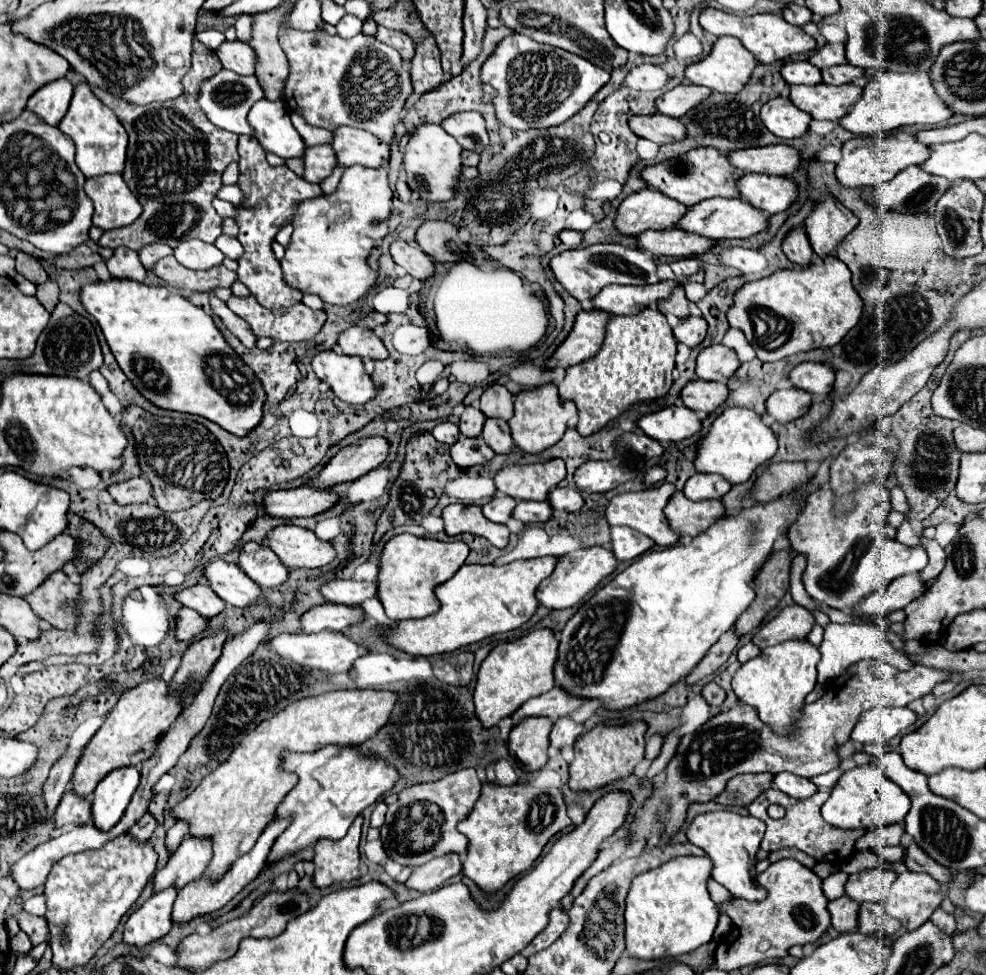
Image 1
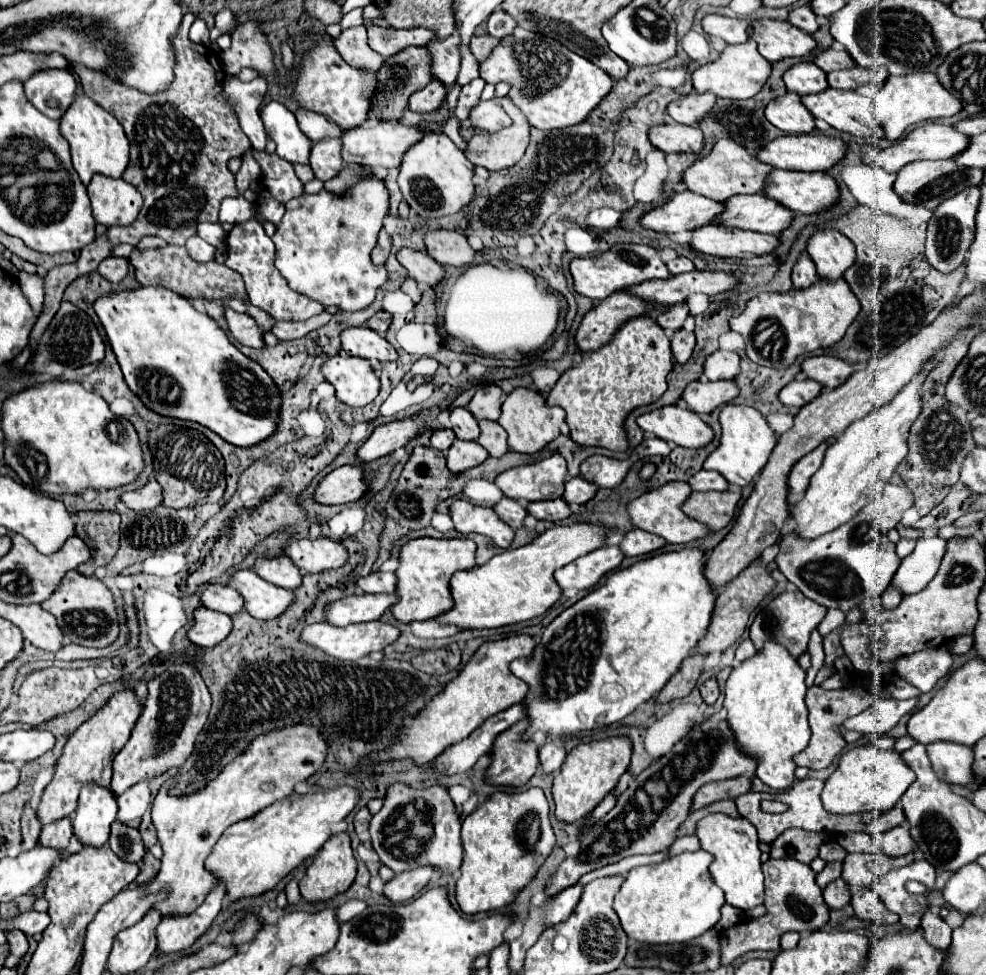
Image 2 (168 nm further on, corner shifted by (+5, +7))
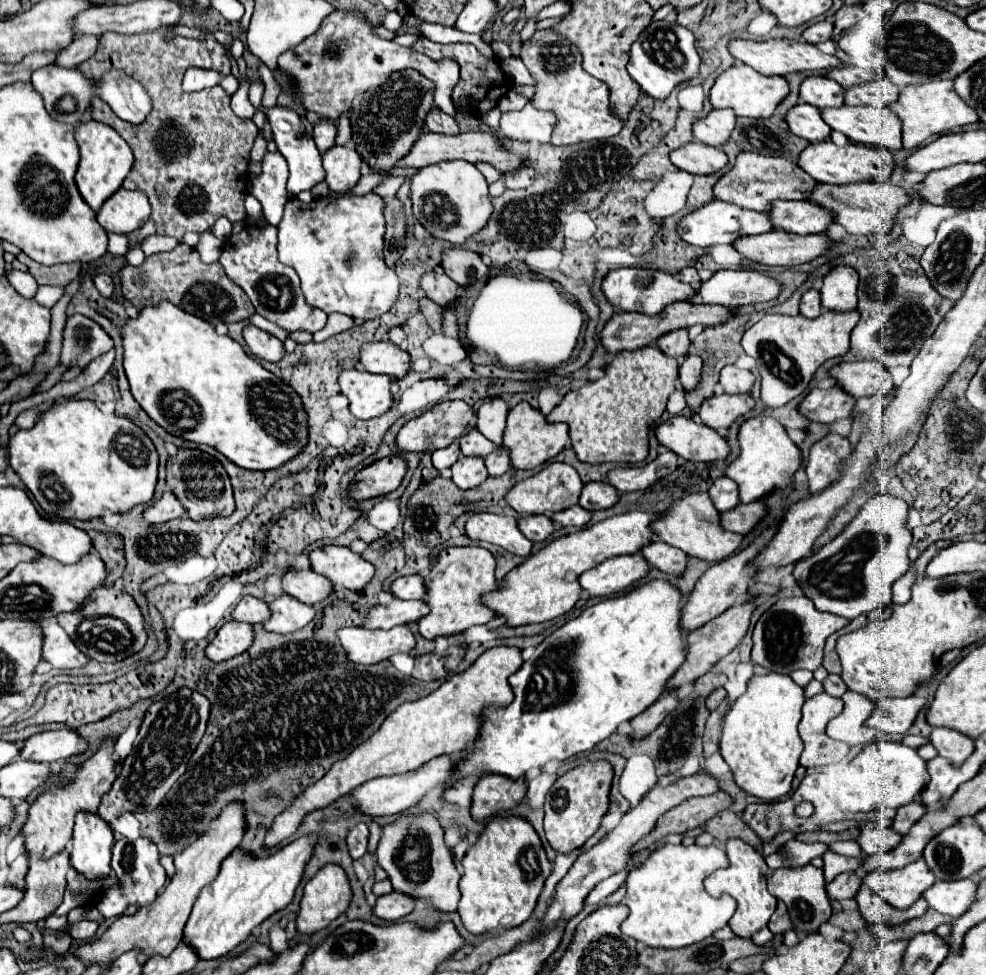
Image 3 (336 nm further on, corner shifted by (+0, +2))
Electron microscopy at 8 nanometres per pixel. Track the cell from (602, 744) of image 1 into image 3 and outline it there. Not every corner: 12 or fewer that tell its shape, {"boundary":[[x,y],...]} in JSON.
{"boundary":[[585,762],[555,780],[543,828],[555,852],[581,848],[609,806],[613,768]]}

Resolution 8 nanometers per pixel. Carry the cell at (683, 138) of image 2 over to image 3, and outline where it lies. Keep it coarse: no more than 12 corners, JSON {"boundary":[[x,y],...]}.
{"boundary":[[691,142],[673,150],[671,162],[707,176],[729,160],[721,148]]}

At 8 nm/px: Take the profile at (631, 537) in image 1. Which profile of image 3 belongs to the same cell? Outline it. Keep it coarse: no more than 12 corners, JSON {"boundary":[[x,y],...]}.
{"boundary":[[661,540],[643,556],[665,574],[681,576],[689,556]]}

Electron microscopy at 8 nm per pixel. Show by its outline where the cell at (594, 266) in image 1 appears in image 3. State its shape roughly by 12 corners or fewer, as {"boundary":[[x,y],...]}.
{"boundary":[[619,268],[603,280],[613,306],[649,316],[695,290],[659,270]]}

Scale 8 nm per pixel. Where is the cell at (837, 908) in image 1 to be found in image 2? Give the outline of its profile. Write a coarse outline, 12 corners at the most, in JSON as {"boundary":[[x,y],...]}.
{"boundary":[[842,879],[824,889],[824,903],[840,911],[850,903],[850,889]]}

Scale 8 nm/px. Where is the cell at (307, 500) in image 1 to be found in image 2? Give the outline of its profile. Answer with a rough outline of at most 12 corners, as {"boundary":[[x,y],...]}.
{"boundary":[[344,465],[316,487],[314,501],[340,505],[366,493],[364,471]]}

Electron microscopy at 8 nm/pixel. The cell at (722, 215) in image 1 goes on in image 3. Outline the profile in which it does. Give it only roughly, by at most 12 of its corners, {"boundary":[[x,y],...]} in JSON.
{"boundary":[[779,200],[775,228],[821,234],[835,222],[831,210],[809,200]]}

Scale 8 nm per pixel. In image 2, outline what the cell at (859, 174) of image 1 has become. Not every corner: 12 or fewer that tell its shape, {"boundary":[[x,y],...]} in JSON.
{"boundary":[[928,121],[886,149],[862,145],[864,163],[896,173],[910,161],[950,159],[968,137]]}

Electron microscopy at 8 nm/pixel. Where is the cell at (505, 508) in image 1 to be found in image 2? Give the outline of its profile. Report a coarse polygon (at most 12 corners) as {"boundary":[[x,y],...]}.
{"boundary":[[502,497],[492,509],[512,529],[522,527],[526,509]]}

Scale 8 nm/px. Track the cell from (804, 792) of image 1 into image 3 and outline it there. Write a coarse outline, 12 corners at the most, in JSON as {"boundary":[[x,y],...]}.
{"boundary":[[787,674],[753,676],[719,752],[765,802],[789,794],[805,696]]}

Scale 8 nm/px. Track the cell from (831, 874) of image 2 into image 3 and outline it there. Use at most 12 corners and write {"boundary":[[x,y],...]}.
{"boundary":[[823,854],[823,874],[831,882],[841,872],[855,872],[863,858]]}

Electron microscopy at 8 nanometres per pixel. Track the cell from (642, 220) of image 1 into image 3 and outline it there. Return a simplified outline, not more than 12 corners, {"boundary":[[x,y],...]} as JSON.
{"boundary":[[713,200],[677,226],[701,248],[773,230],[765,212]]}

